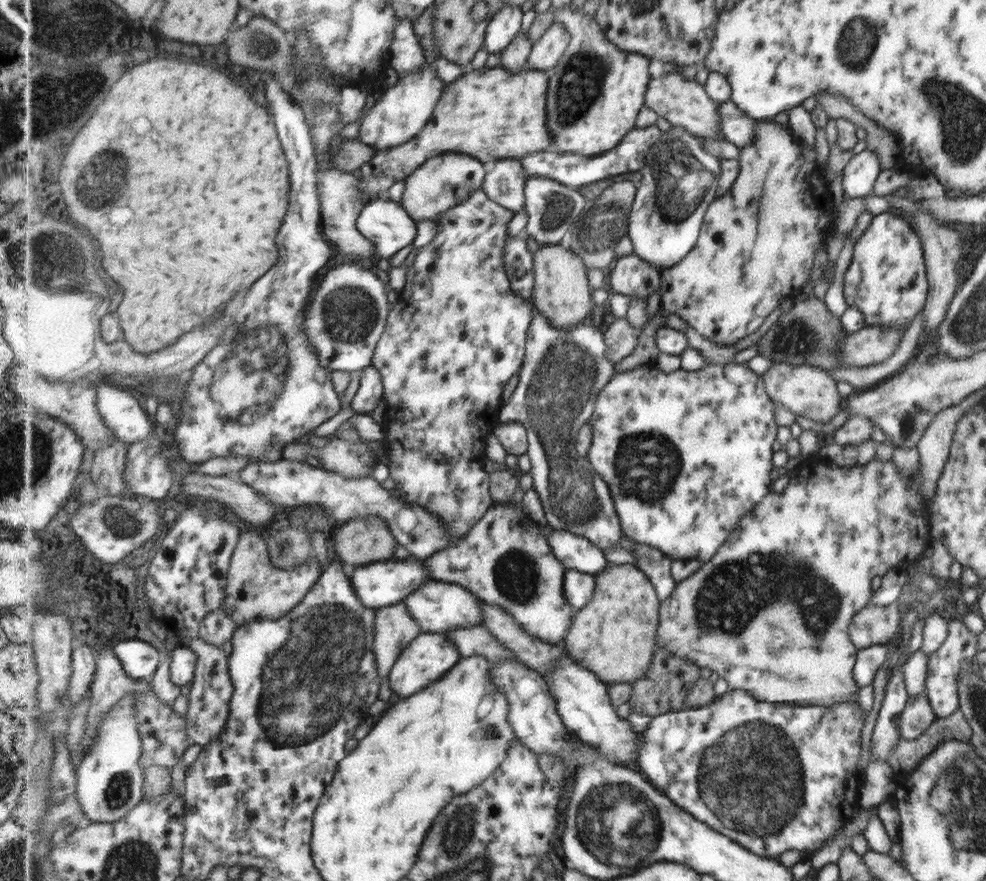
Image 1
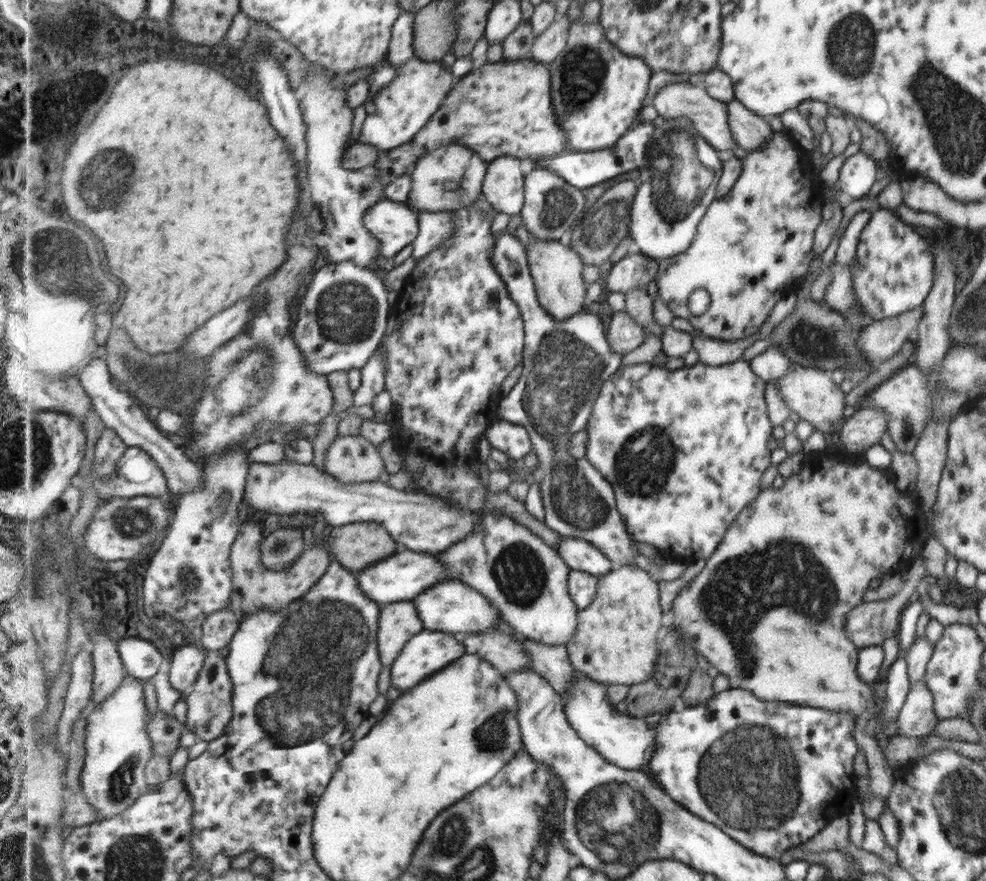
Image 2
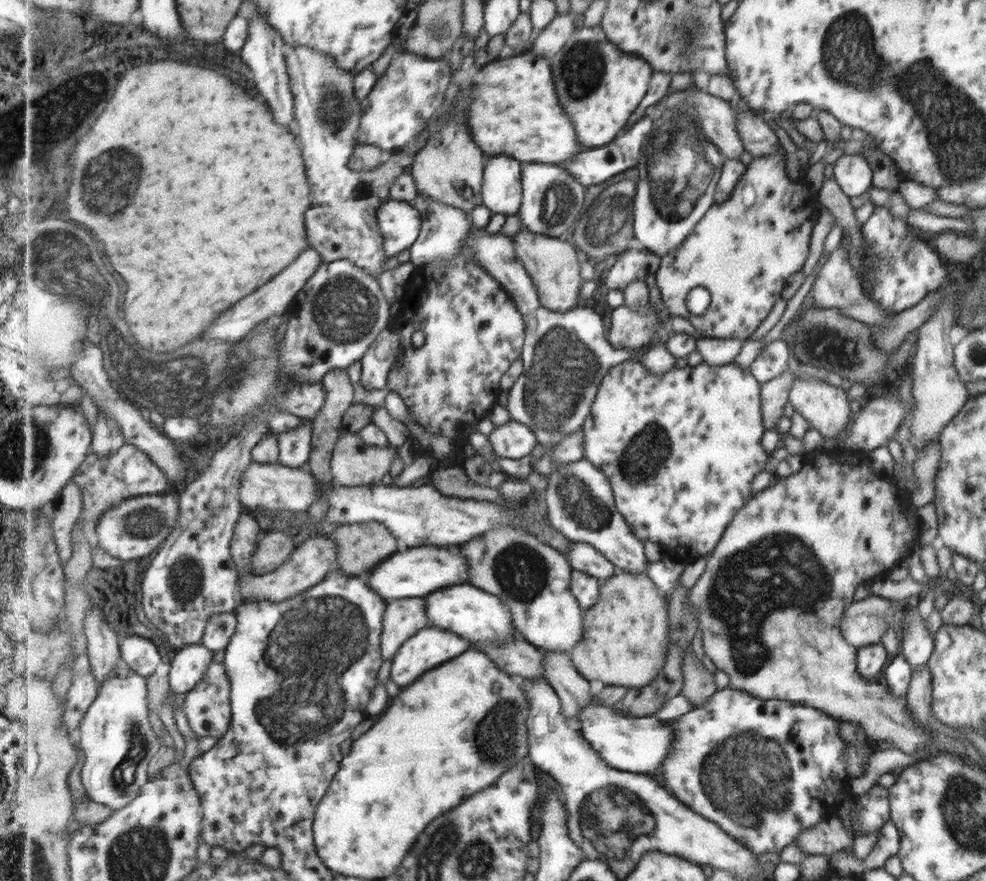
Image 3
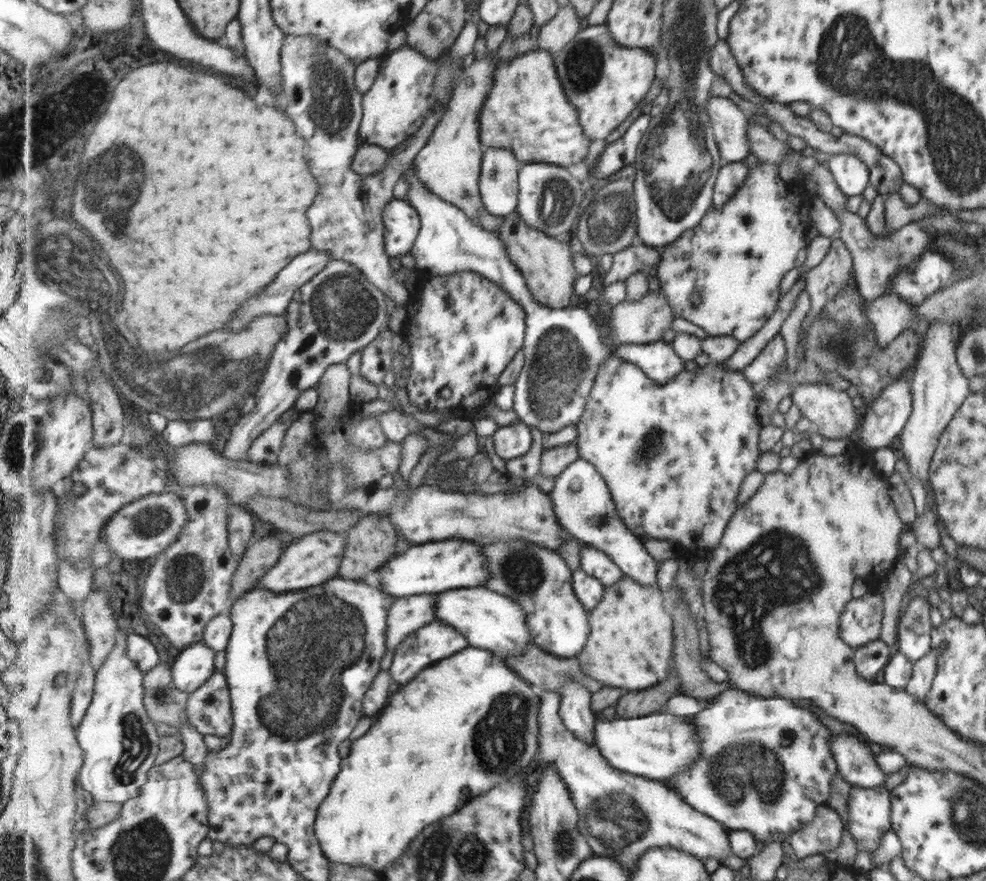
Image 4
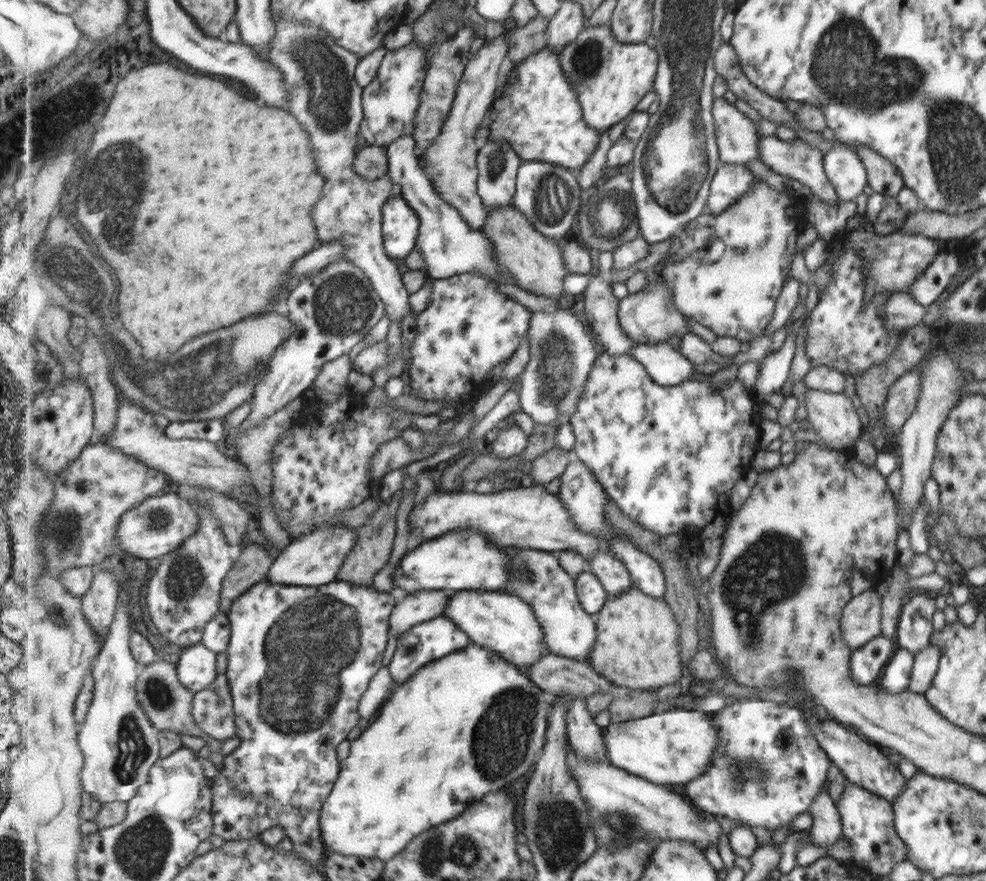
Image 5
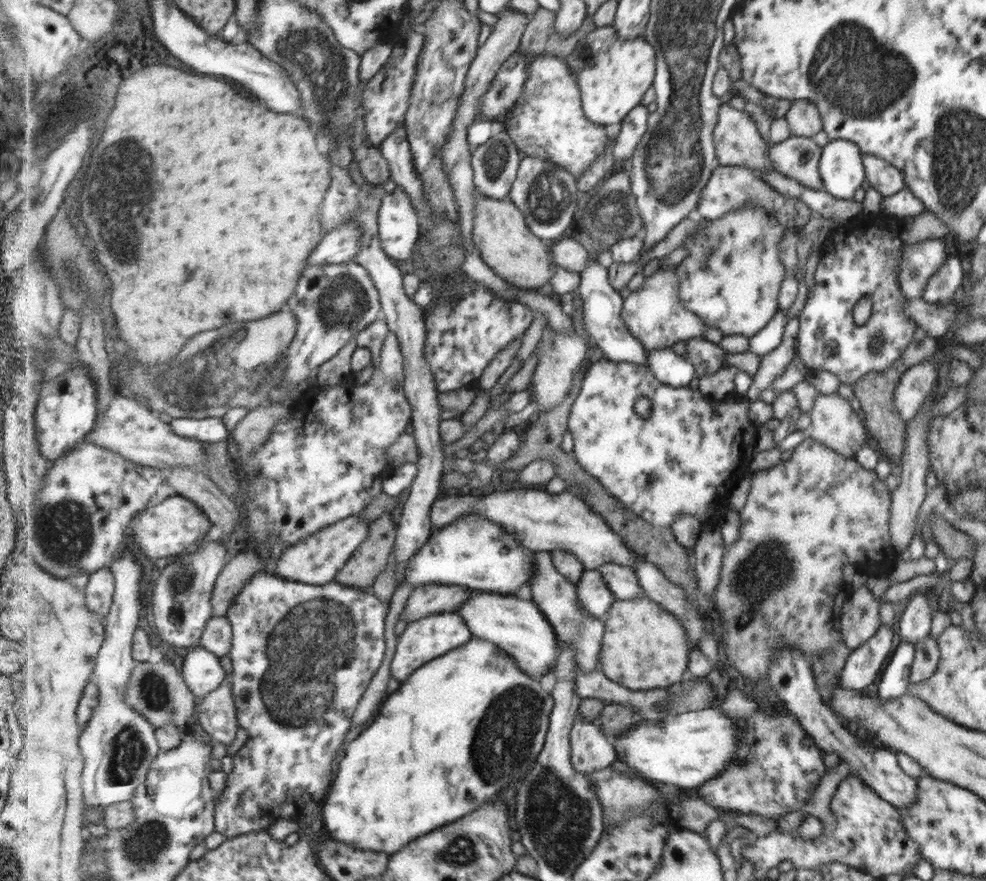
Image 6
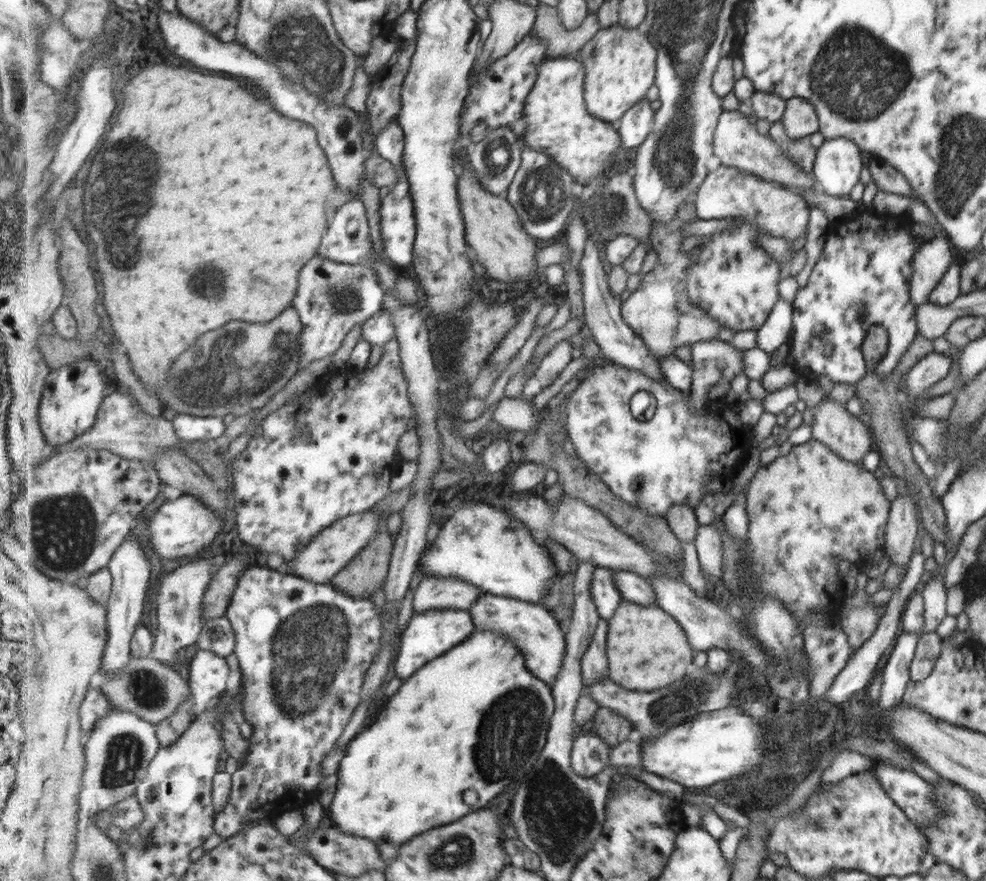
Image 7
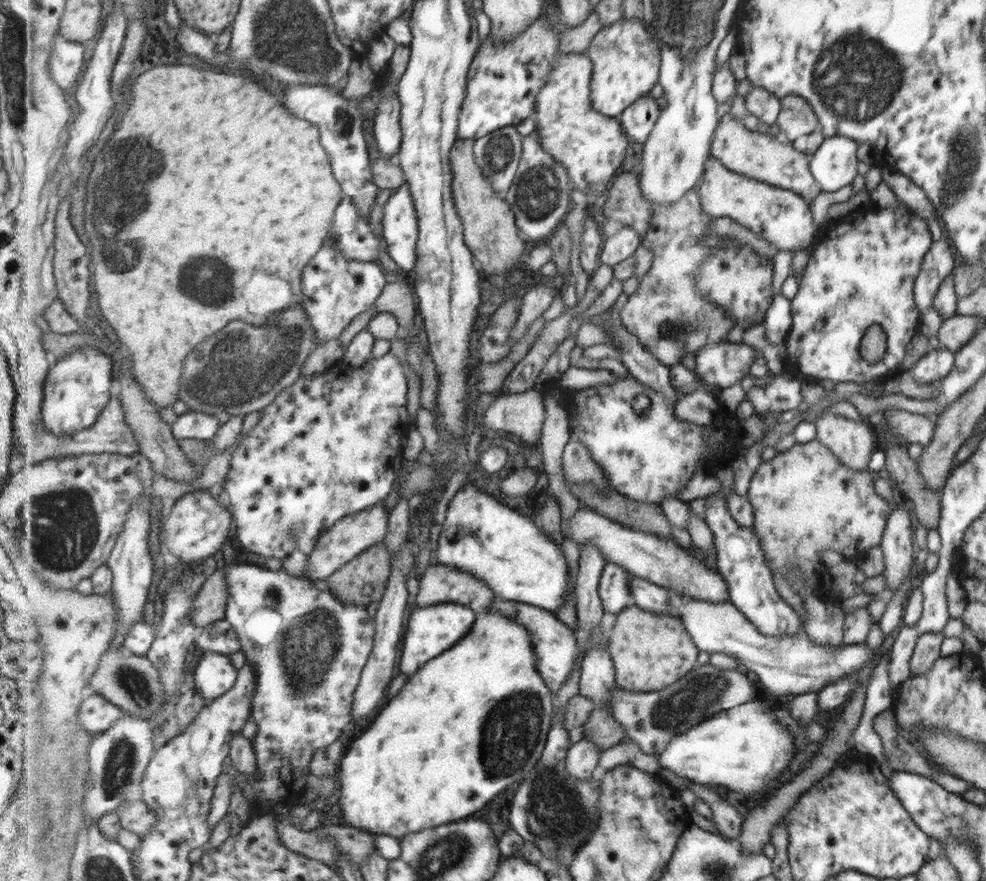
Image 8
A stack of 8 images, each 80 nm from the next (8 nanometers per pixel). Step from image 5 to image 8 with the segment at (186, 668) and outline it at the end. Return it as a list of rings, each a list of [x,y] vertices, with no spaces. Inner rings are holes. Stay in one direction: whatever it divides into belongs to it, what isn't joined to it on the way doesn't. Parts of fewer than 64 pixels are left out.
[[[205,651],[194,672],[195,688],[207,702],[211,702],[233,689],[238,676],[230,655]]]

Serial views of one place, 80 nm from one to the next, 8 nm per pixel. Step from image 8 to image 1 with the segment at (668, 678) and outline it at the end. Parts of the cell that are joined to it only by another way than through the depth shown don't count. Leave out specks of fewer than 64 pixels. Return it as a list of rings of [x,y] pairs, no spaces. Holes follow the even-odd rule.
[[[633,563],[603,569],[596,579],[594,600],[585,608],[575,611],[574,624],[571,625],[564,647],[580,666],[594,672],[605,683],[634,683],[646,676],[654,662],[663,602],[651,579]]]

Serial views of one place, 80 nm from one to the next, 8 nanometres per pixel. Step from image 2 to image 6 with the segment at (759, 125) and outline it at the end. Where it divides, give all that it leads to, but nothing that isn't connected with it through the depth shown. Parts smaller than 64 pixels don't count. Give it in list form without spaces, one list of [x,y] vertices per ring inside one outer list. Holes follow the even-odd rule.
[[[790,136],[777,143],[768,141],[768,145],[770,146],[769,157],[775,171],[796,180],[799,184],[807,186],[807,188],[824,191],[821,175],[818,173],[821,147],[815,144],[812,137]]]

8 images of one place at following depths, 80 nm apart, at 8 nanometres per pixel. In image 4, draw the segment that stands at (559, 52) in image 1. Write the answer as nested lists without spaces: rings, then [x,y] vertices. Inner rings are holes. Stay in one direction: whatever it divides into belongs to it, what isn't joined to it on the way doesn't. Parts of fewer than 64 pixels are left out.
[[[574,6],[560,8],[559,13],[539,32],[537,48],[557,55],[581,32],[581,20]]]

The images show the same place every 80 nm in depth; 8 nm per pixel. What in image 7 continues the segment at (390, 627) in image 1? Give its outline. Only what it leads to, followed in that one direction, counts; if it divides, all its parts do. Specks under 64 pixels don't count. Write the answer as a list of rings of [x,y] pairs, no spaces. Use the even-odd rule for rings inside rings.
[[[424,578],[415,588],[413,612],[454,608],[469,611],[484,595],[478,586],[459,578]]]

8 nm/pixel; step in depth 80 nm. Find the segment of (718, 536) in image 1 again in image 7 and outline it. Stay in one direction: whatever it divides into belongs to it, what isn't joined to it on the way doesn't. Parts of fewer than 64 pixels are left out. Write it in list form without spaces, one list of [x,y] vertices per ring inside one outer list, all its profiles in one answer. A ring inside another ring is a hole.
[[[611,363],[599,367],[590,368],[588,376],[568,398],[566,406],[568,412],[567,430],[570,441],[577,448],[578,458],[589,468],[589,471],[597,474],[608,485],[611,492],[627,503],[634,504],[638,511],[647,510],[652,516],[664,517],[667,510],[673,506],[687,506],[693,511],[695,504],[701,500],[701,496],[708,494],[703,489],[703,482],[713,478],[721,470],[733,472],[742,462],[747,460],[751,452],[751,440],[753,430],[747,423],[741,424],[737,416],[737,406],[725,408],[725,416],[721,420],[729,426],[731,434],[715,434],[711,418],[703,418],[704,411],[697,411],[695,416],[687,412],[687,399],[689,392],[679,390],[669,384],[667,380],[649,378],[640,370],[631,370],[626,366]],[[645,390],[657,399],[657,407],[654,415],[646,421],[639,421],[631,414],[631,398]]]

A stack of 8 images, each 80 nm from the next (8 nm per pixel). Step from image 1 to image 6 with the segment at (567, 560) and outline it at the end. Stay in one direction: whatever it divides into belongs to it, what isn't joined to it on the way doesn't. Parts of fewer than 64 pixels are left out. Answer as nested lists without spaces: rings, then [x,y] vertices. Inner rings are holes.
[[[615,563],[603,564],[599,567],[605,582],[617,599],[639,598],[646,595],[639,583],[635,569]]]

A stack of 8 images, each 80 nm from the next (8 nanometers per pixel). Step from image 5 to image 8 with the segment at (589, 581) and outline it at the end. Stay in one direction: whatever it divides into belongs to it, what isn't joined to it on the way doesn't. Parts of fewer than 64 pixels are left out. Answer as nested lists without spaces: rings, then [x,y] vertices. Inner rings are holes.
[[[607,564],[600,580],[599,594],[606,612],[618,615],[634,604],[630,587],[630,572],[619,564]]]

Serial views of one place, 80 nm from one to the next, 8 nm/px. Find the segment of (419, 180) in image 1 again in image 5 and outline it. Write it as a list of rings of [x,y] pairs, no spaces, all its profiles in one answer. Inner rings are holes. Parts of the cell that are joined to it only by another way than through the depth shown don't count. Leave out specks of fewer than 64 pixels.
[[[515,20],[505,22],[505,34],[485,41],[482,47],[470,59],[466,66],[462,82],[459,83],[457,98],[442,134],[436,138],[436,143],[421,155],[423,170],[432,180],[436,192],[439,193],[451,206],[459,210],[461,216],[468,222],[471,229],[481,229],[487,226],[488,209],[481,195],[478,193],[478,152],[480,145],[475,135],[479,126],[487,123],[489,110],[495,102],[496,94],[505,78],[505,68],[510,54],[510,35],[517,29]]]

